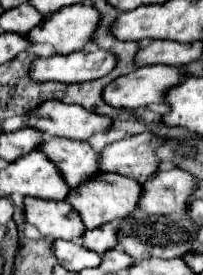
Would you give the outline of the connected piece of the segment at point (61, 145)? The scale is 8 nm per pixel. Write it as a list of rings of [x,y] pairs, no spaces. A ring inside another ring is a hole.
[[[49,138],[41,142],[39,150],[57,166],[57,170],[71,188],[79,186],[79,182],[99,172],[97,152],[93,152],[87,142]]]

